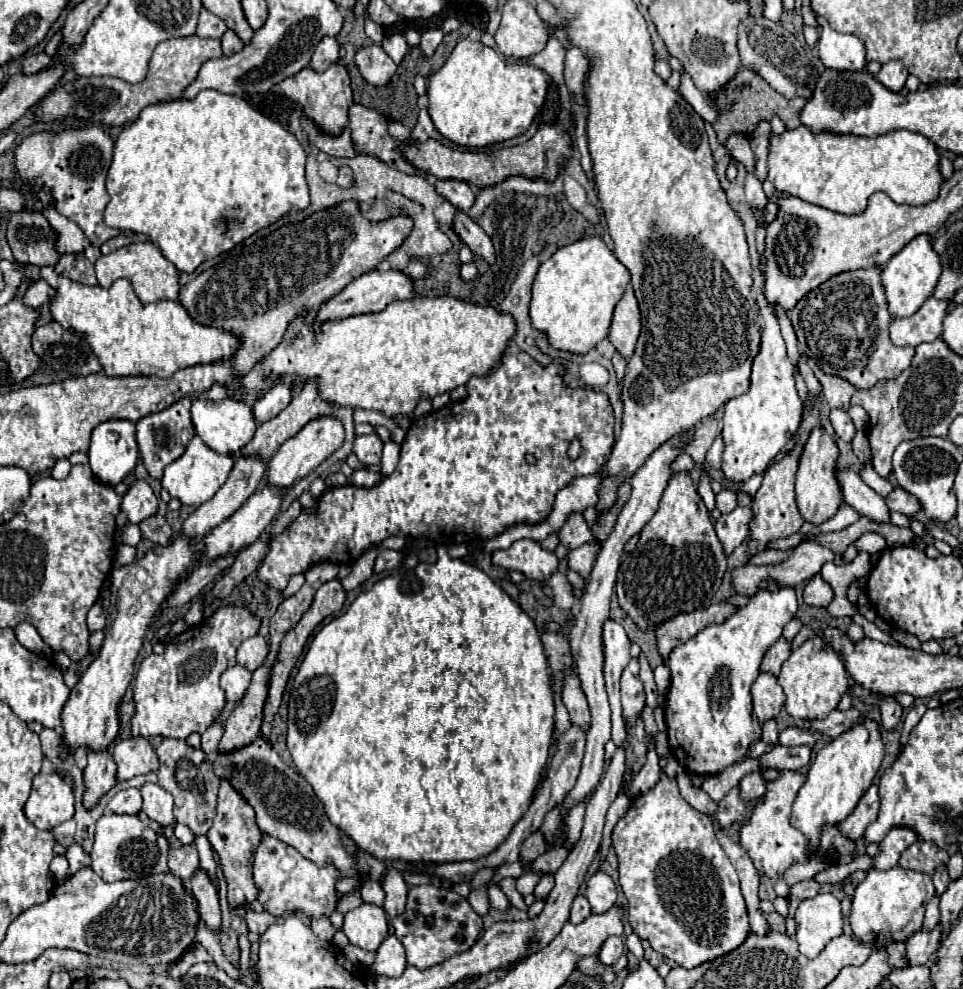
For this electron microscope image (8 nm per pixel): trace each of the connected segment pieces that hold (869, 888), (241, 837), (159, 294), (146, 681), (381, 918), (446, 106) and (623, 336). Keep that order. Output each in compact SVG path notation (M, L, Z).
M892 868L886 872L870 870L866 880L856 888L852 910L850 910L850 926L858 940L872 942L880 934L902 942L904 938L912 936L922 928L924 908L928 900L934 896L934 884L928 874L906 870L906 868Z
M226 780L220 782L216 818L214 818L214 824L208 834L210 834L210 844L212 844L214 852L220 856L220 866L222 866L226 882L228 882L230 906L236 908L240 904L250 904L258 896L258 890L252 880L252 860L254 860L254 850L258 848L258 844L262 840L262 832L256 826L254 810Z
M134 242L130 246L124 246L112 254L100 256L96 260L96 278L98 284L102 288L108 288L114 280L118 278L126 278L132 282L132 288L136 292L136 296L140 298L142 304L150 304L150 302L160 302L160 300L176 300L178 298L178 276L176 276L176 266L172 262L168 262L160 248L152 242Z
M242 602L240 606L230 604L230 606L220 606L210 618L202 620L198 626L188 626L182 634L174 636L164 644L162 654L150 654L144 658L140 664L140 670L136 674L136 684L134 684L134 706L136 712L130 720L130 730L132 736L162 736L162 738L178 738L184 740L192 732L202 734L222 712L226 698L224 692L218 684L220 674L226 668L232 668L236 664L236 648L246 640L252 638L260 628L260 618L256 618L248 606Z
M362 904L344 916L342 932L348 936L350 944L376 952L382 940L388 936L388 920L382 906Z
M460 40L446 64L428 78L428 112L442 136L460 146L488 146L528 130L548 92L546 72L530 64L506 64L496 50Z
M628 288L622 300L616 304L608 340L626 360L630 360L630 356L634 354L638 334L640 334L640 310L632 288Z

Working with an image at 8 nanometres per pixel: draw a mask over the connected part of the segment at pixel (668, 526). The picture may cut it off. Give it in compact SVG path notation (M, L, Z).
M688 472L672 474L658 512L642 528L634 552L624 558L630 560L620 564L616 594L620 606L640 628L654 630L658 622L678 612L692 612L700 604L710 604L727 571L727 557L714 532L710 512Z

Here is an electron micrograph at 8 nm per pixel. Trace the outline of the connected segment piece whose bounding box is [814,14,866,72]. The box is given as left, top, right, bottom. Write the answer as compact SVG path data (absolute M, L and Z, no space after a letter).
M814 14L818 25L822 27L822 34L818 40L818 54L826 68L830 70L852 70L858 72L866 66L866 50L860 38L854 34L840 34L830 28L828 22Z

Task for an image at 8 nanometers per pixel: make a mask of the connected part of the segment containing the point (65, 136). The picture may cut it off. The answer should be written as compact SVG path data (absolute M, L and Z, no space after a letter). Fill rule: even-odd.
M98 126L78 132L64 130L60 134L40 132L22 140L16 148L16 168L22 180L48 186L56 200L54 208L68 220L76 222L94 246L102 246L106 240L120 234L120 230L104 224L104 208L110 202L104 182L112 160L112 150L112 138Z

